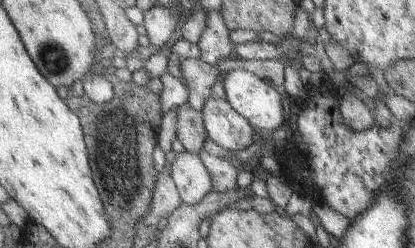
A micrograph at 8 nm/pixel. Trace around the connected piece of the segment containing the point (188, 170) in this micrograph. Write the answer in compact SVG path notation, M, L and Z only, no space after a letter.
M179 149L170 170L183 203L203 201L214 189L209 168L197 153Z

